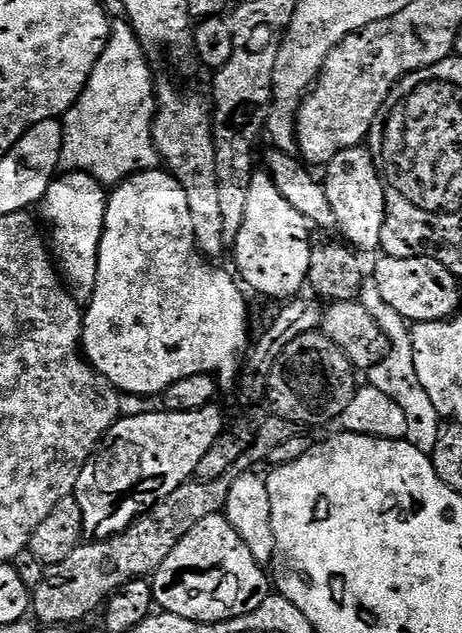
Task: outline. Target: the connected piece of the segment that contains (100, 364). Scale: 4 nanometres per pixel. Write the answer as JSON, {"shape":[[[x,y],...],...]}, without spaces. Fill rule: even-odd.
{"shape":[[[155,168],[144,170],[126,178],[109,191],[106,200],[106,215],[104,216],[104,232],[98,249],[98,267],[96,268],[96,288],[92,292],[92,300],[85,303],[82,316],[82,348],[81,351],[87,362],[98,371],[99,375],[113,389],[126,394],[161,395],[171,382],[179,382],[197,374],[209,374],[215,379],[239,377],[244,365],[244,355],[251,345],[250,330],[246,327],[246,298],[238,291],[239,283],[229,269],[217,270],[209,266],[194,243],[192,229],[192,212],[188,212],[188,196],[184,188],[165,169]]]}

